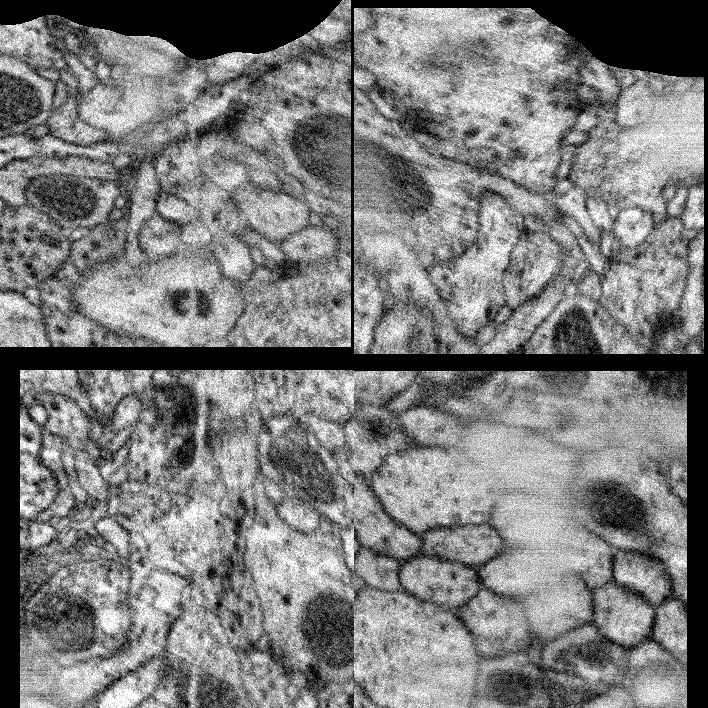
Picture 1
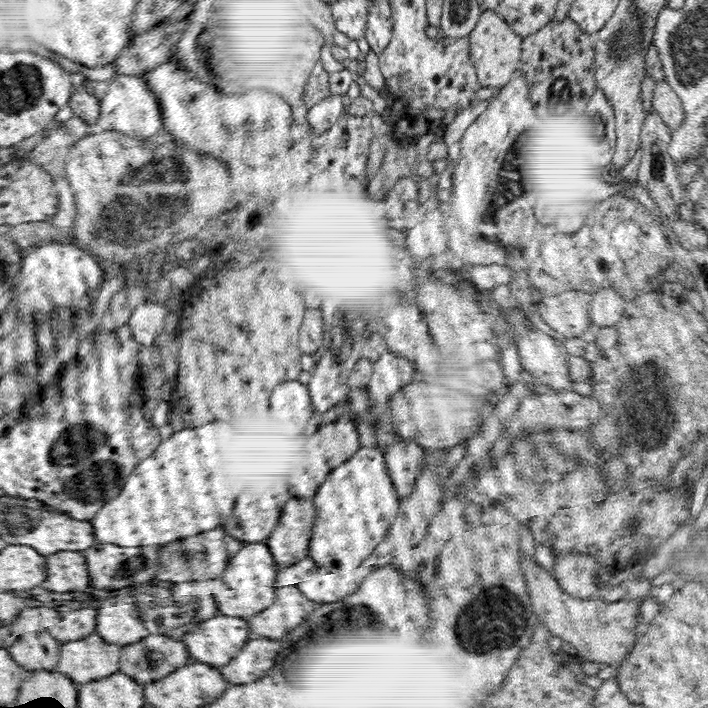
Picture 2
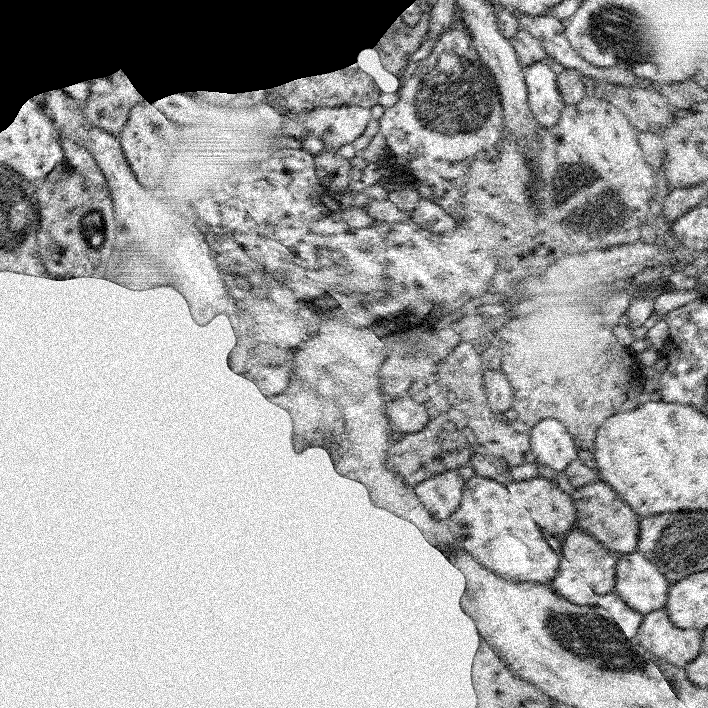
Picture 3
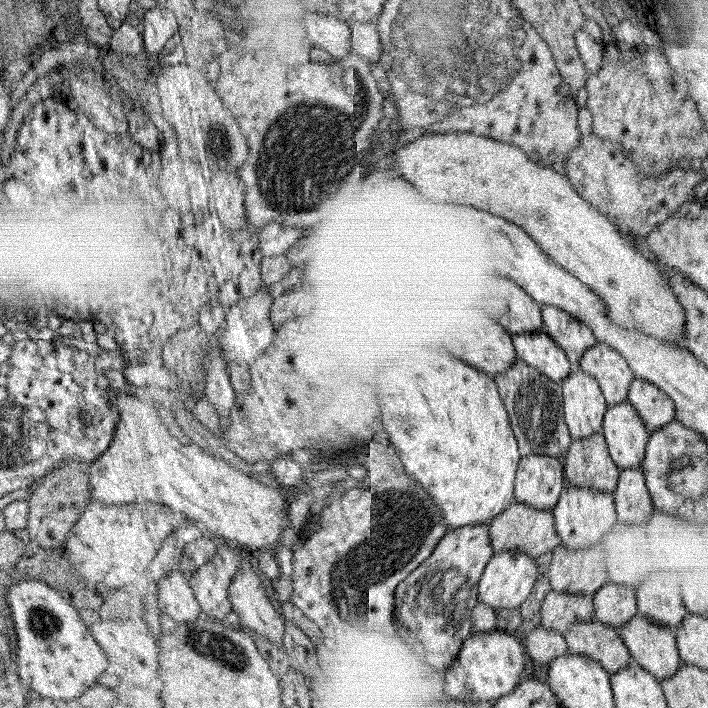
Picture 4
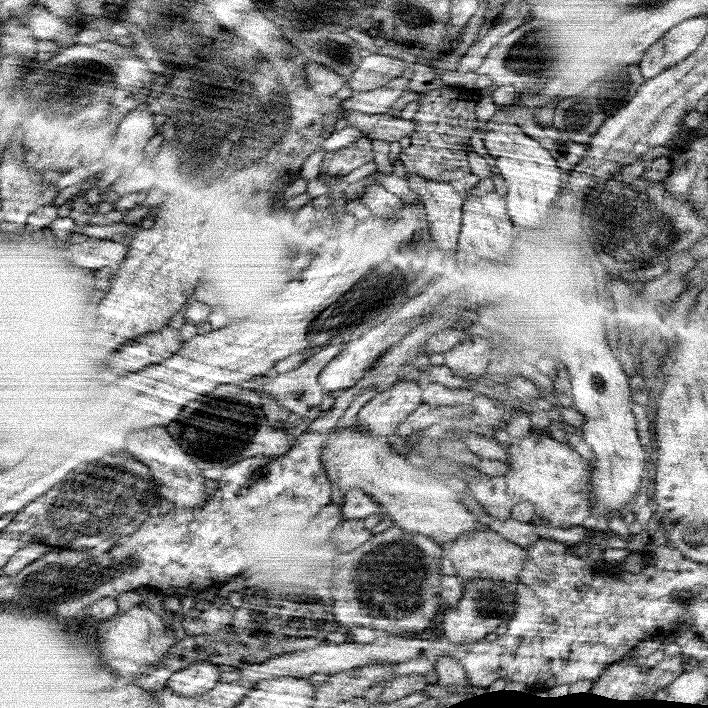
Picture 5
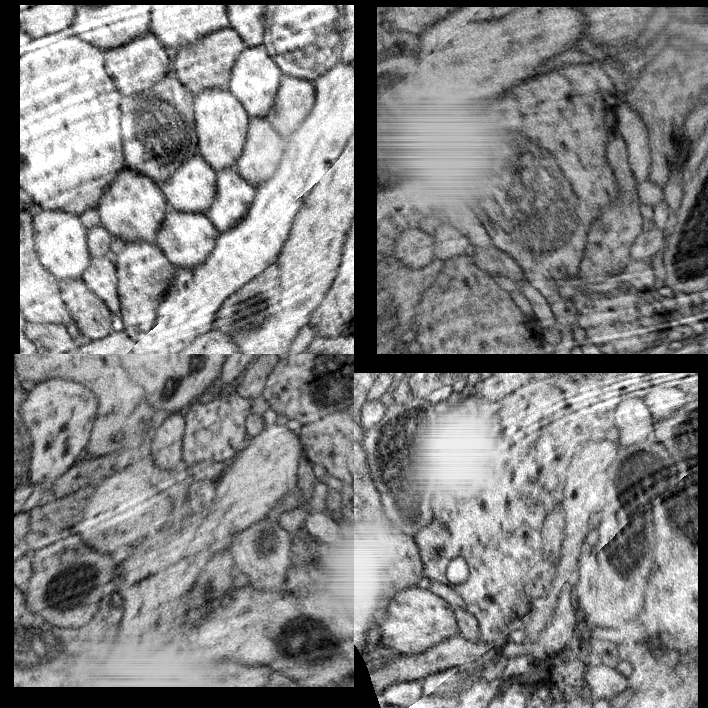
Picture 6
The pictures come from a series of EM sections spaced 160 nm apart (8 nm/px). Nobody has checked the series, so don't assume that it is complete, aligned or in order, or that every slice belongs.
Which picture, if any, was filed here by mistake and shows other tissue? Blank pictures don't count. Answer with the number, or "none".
5

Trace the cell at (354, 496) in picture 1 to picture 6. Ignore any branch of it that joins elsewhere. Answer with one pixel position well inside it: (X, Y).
(144, 272)

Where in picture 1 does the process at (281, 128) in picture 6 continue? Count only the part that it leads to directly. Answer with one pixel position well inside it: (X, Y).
(644, 574)

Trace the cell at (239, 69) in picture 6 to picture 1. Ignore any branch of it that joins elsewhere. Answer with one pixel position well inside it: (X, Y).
(627, 618)

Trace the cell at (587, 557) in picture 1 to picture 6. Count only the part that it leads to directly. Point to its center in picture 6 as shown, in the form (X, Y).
(265, 145)

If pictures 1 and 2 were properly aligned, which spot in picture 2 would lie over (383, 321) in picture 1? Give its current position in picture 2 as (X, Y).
(490, 398)

